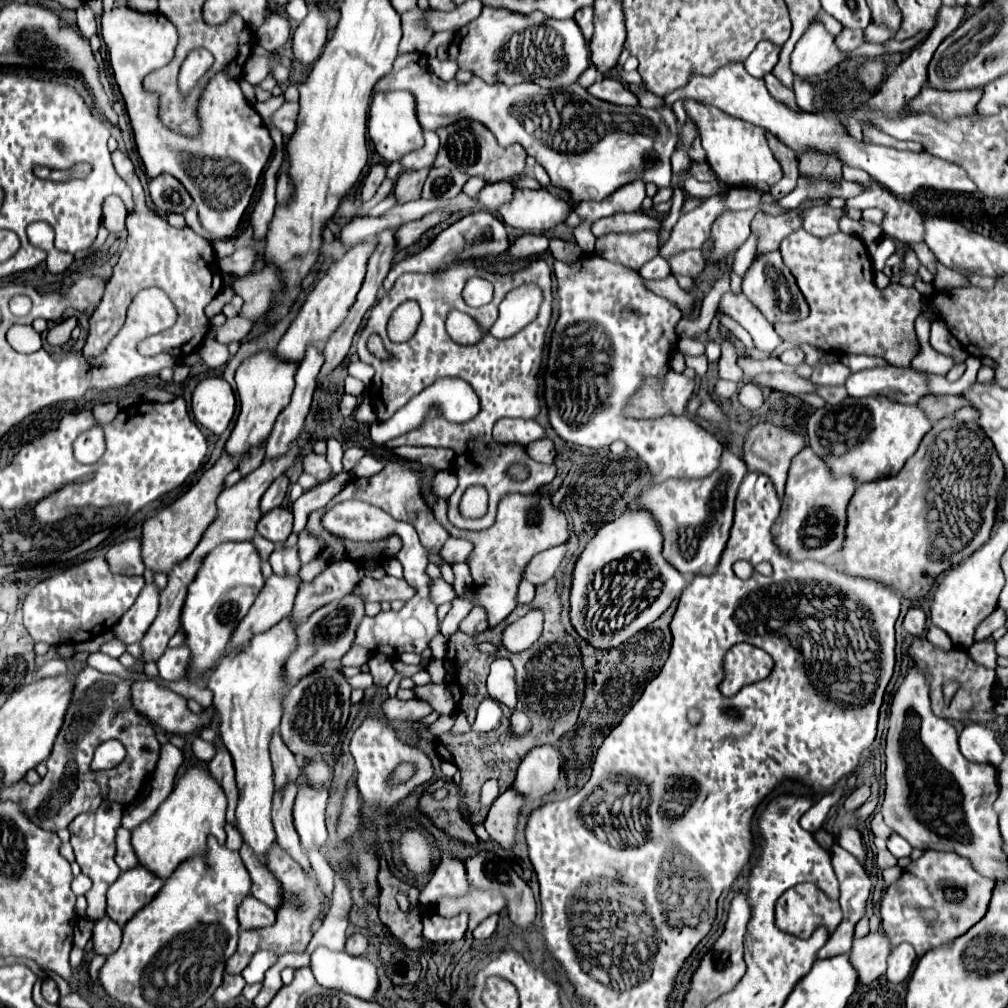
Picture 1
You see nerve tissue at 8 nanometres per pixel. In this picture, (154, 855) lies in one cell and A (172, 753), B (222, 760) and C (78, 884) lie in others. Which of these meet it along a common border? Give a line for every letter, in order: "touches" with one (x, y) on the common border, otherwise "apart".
A: touches (157, 806)
B: touches (221, 788)
C: apart

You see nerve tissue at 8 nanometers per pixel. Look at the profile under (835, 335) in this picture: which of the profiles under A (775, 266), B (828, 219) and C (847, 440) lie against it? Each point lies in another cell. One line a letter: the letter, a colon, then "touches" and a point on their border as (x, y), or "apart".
A: touches (799, 290)
B: touches (818, 236)
C: apart

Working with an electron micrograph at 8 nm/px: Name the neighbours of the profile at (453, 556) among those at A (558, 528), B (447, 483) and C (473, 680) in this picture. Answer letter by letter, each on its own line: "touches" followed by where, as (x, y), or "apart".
A: touches (469, 540)
B: apart
C: apart

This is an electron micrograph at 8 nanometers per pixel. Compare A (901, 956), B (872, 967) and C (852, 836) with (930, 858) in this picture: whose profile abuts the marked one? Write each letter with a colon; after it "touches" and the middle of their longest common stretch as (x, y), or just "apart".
A: touches (909, 944)
B: touches (887, 936)
C: apart

